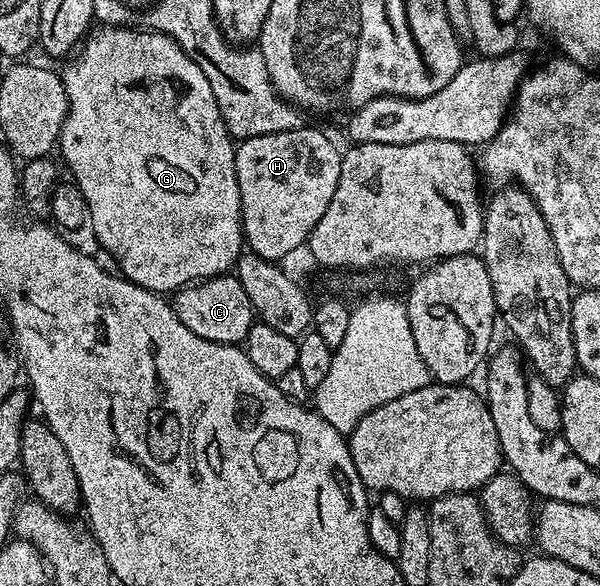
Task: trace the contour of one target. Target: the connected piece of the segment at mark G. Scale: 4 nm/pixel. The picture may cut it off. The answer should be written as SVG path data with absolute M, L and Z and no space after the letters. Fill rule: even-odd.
M97 26L68 61L64 71L62 70L68 98L68 116L60 130L59 158L62 163L64 158L65 165L72 170L71 178L76 188L80 190L82 197L86 197L90 228L92 227L93 233L96 234L97 241L120 262L119 274L142 289L157 293L175 293L189 283L199 283L200 280L212 279L215 275L229 274L246 247L242 225L242 201L238 193L236 176L236 147L218 109L218 101L214 101L214 89L210 89L210 81L206 81L206 73L202 73L202 69L198 69L192 58L168 35L163 35L161 31L131 27Z

